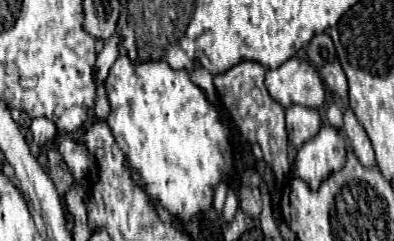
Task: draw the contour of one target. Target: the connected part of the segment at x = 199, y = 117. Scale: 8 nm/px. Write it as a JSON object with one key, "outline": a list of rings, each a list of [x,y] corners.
{"outline":[[[120,55],[106,79],[106,95],[110,101],[110,115],[106,119],[112,135],[122,149],[134,183],[138,183],[148,199],[158,201],[164,209],[180,219],[192,219],[210,209],[214,189],[220,181],[232,179],[230,165],[230,139],[228,129],[220,123],[218,111],[208,103],[204,91],[190,81],[188,71],[174,71],[166,61],[132,63],[126,55]]]}

